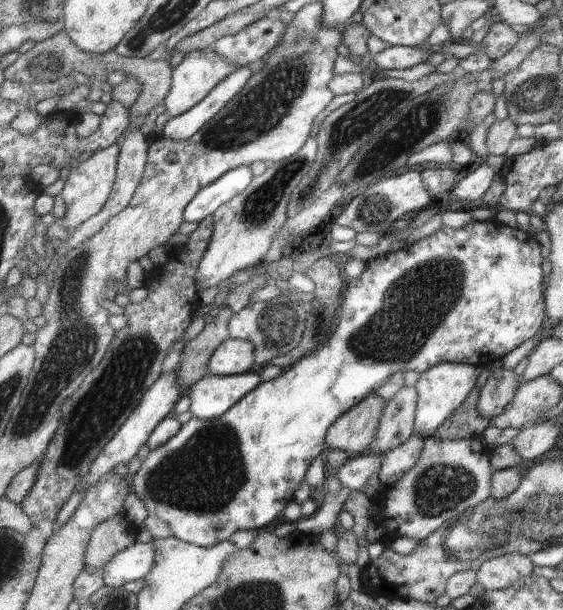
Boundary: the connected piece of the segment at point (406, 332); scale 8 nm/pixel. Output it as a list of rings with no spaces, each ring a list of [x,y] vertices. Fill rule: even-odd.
[[[471,220],[460,228],[440,226],[432,235],[428,235],[406,245],[398,251],[383,251],[366,260],[366,266],[356,279],[346,278],[345,289],[342,293],[342,303],[338,309],[336,327],[328,339],[328,343],[320,349],[302,356],[290,369],[282,371],[277,377],[268,381],[261,381],[250,393],[234,403],[229,411],[213,419],[197,419],[192,416],[189,421],[181,425],[178,432],[150,451],[141,462],[140,468],[130,483],[130,491],[144,503],[147,515],[154,515],[162,519],[171,529],[173,537],[185,543],[192,543],[198,547],[208,547],[220,543],[231,537],[237,531],[264,527],[272,519],[276,519],[284,509],[286,503],[293,501],[294,491],[303,482],[306,471],[315,457],[321,456],[327,450],[325,434],[331,423],[350,407],[365,399],[368,394],[374,394],[376,388],[384,385],[391,373],[395,371],[414,370],[421,374],[429,367],[438,363],[466,363],[474,366],[487,367],[492,362],[500,359],[505,353],[512,351],[518,344],[532,339],[540,329],[545,328],[545,301],[542,291],[542,269],[540,268],[542,253],[540,245],[531,234],[518,228],[511,228],[499,221]]]

